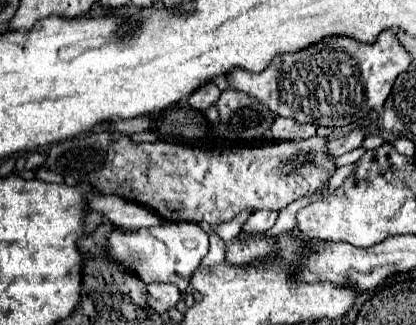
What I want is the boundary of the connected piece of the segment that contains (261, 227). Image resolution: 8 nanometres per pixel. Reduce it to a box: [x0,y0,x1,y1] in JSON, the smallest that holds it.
[243,210,277,232]

